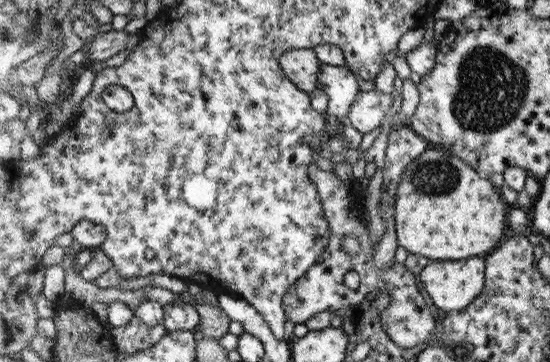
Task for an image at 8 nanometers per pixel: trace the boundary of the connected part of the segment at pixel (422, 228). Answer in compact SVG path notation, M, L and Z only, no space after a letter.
M434 148L428 149L404 171L403 183L399 185L395 201L395 228L398 245L402 245L410 254L416 254L433 260L461 260L492 251L506 229L508 205L500 199L494 185L478 177L474 167L466 167L464 159L454 154L445 154Z

